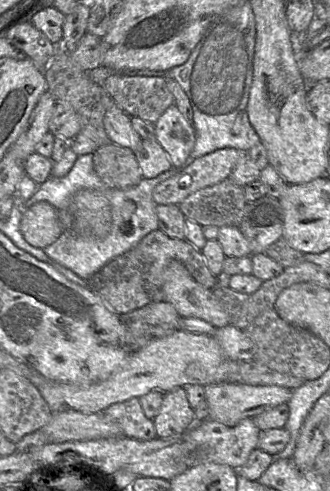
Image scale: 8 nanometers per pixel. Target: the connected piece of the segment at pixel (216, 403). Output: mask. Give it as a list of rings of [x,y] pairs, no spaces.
[[[236,383],[207,384],[205,388],[205,401],[209,407],[208,419],[226,426],[235,426],[245,418],[253,418],[280,404],[287,404],[292,390],[276,385],[244,385]]]

